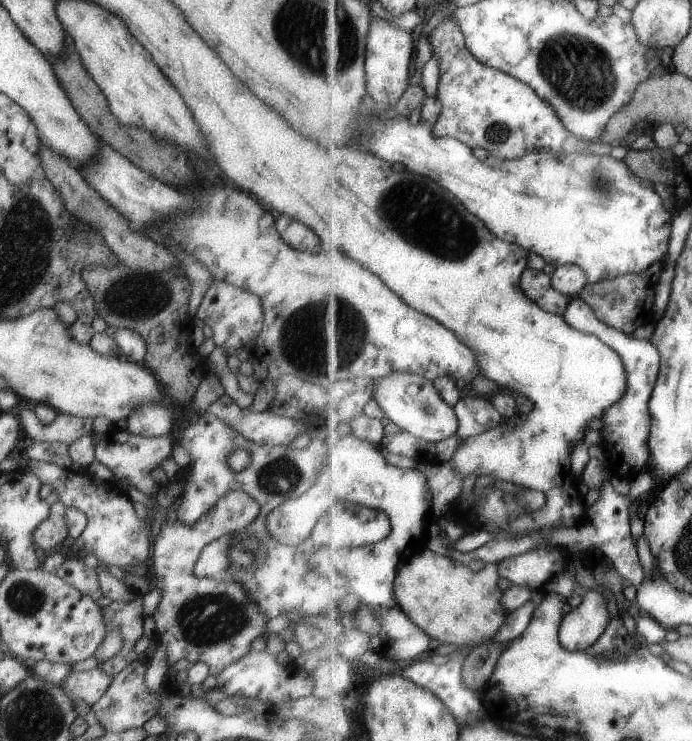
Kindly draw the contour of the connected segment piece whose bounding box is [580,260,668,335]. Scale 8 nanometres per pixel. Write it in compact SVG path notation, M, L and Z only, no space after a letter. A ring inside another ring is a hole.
M665 260L653 264L647 271L641 273L590 283L581 292L580 297L592 305L600 320L614 328L634 335L638 328L655 321L656 286L658 286L662 274L667 269L667 265L668 260Z

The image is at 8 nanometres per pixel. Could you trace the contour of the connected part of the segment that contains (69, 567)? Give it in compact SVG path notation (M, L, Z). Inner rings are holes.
M81 557L78 560L65 560L64 567L56 574L95 601L103 596L96 568L88 567Z

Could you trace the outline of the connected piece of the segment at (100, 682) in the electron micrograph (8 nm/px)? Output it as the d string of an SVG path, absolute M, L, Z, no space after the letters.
M95 667L90 670L71 671L70 676L60 684L60 688L64 689L66 696L73 703L76 699L80 699L92 706L100 700L112 682L113 677Z

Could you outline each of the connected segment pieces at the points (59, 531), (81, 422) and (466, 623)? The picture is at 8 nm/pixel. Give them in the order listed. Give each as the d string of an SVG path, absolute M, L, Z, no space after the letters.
M42 484L39 495L48 502L50 514L32 532L32 542L38 544L41 550L48 554L54 551L55 546L58 546L68 536L68 526L65 518L65 511L68 507L49 484Z
M29 409L17 411L23 430L36 442L63 442L71 445L83 436L92 436L94 418L82 418L74 414L57 412L52 424L44 424L35 412Z
M424 549L399 569L396 590L402 608L435 643L475 648L494 641L508 620L510 612L502 604L505 591L498 586L500 578L498 563L490 563L480 572L474 572L450 556Z

